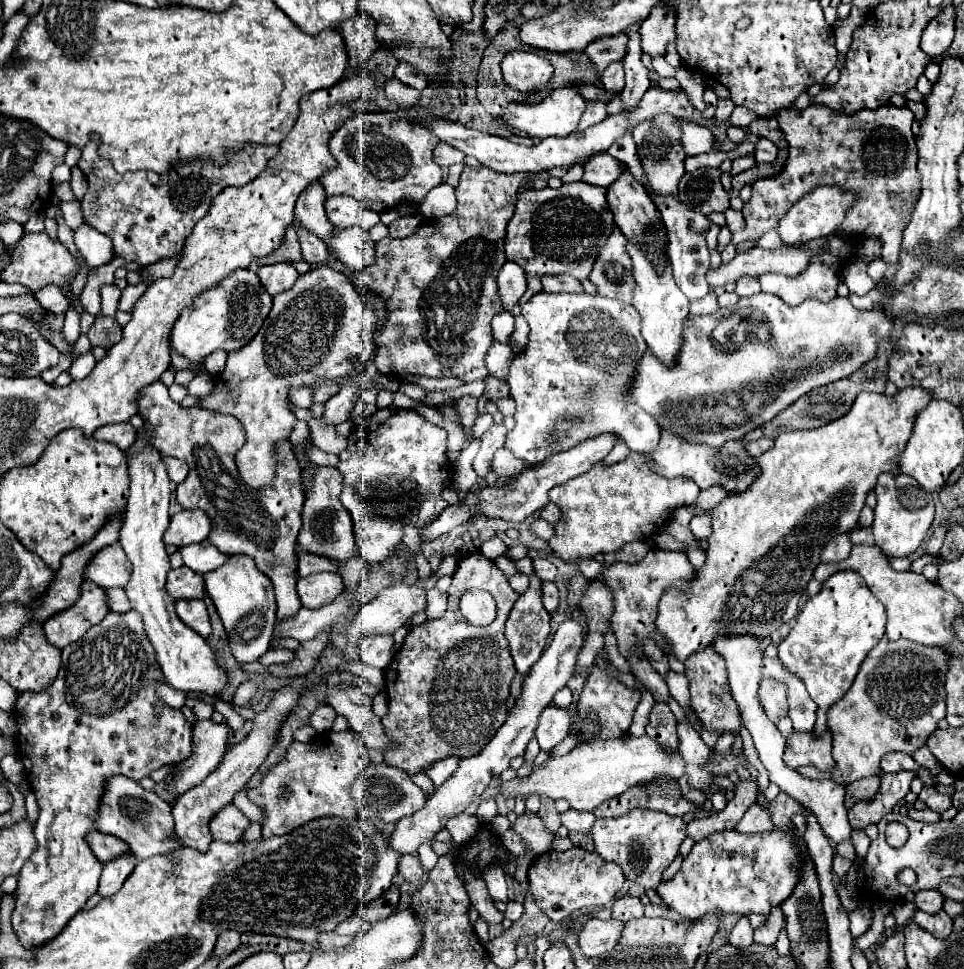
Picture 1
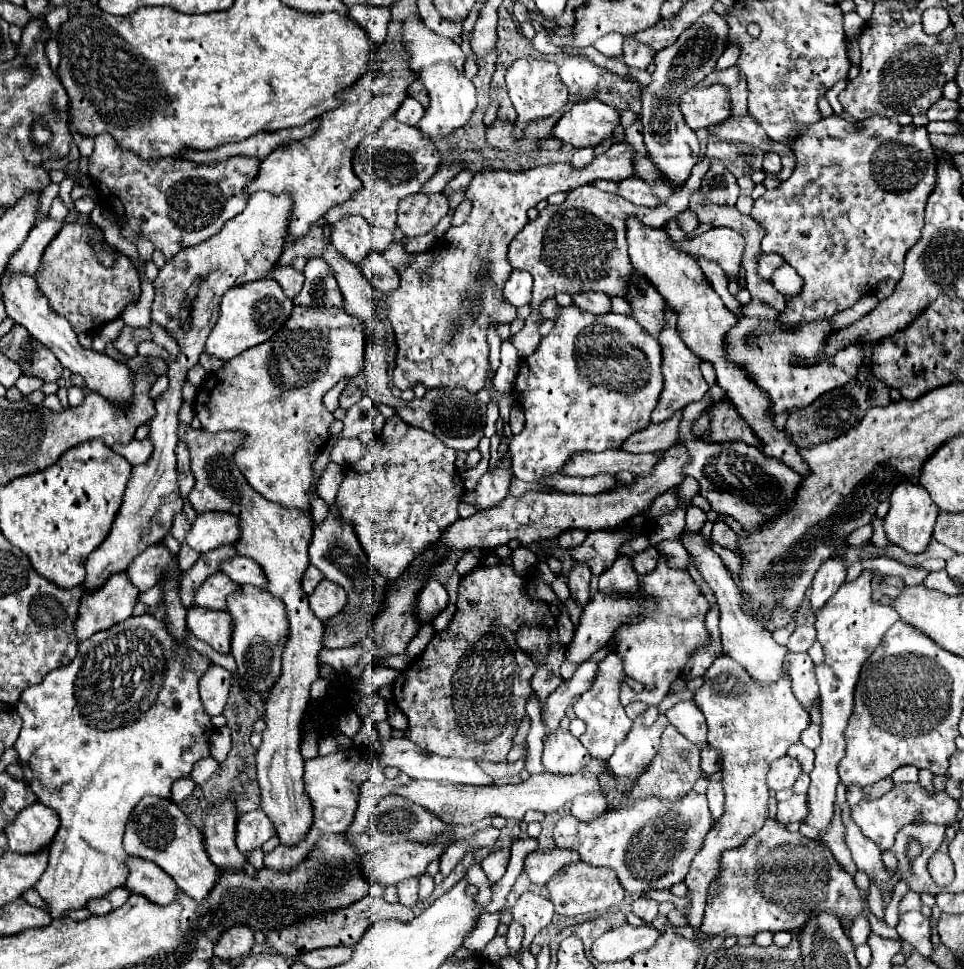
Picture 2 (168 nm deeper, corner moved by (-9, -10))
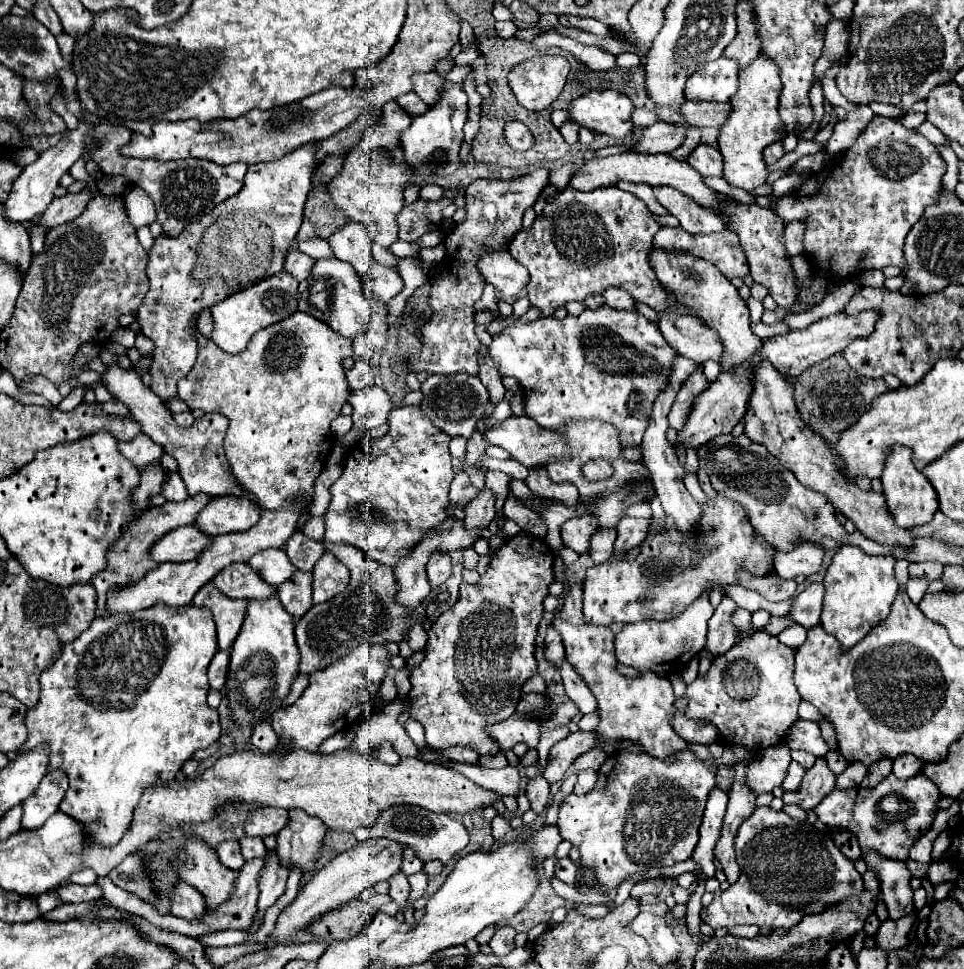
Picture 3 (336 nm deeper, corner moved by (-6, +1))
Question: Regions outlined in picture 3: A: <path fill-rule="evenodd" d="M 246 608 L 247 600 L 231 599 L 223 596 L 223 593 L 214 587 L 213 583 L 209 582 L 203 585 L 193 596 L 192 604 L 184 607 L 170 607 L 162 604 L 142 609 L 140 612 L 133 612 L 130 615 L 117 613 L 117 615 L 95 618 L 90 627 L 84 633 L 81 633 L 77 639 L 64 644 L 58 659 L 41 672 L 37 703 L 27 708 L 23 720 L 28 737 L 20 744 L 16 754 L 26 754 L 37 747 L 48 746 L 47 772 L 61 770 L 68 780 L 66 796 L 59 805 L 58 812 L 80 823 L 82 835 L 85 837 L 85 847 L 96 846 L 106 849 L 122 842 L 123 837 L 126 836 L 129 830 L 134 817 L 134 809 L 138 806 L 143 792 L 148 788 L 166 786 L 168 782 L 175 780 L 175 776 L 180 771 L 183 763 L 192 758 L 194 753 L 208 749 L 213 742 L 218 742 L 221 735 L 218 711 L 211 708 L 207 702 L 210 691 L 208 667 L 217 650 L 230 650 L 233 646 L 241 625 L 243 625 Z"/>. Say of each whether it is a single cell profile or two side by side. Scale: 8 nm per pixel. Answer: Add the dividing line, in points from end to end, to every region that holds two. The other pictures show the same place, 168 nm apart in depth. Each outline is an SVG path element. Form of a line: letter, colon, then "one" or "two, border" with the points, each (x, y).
A: two, border (192, 605), (204, 607), (210, 613), (215, 625), (218, 649)

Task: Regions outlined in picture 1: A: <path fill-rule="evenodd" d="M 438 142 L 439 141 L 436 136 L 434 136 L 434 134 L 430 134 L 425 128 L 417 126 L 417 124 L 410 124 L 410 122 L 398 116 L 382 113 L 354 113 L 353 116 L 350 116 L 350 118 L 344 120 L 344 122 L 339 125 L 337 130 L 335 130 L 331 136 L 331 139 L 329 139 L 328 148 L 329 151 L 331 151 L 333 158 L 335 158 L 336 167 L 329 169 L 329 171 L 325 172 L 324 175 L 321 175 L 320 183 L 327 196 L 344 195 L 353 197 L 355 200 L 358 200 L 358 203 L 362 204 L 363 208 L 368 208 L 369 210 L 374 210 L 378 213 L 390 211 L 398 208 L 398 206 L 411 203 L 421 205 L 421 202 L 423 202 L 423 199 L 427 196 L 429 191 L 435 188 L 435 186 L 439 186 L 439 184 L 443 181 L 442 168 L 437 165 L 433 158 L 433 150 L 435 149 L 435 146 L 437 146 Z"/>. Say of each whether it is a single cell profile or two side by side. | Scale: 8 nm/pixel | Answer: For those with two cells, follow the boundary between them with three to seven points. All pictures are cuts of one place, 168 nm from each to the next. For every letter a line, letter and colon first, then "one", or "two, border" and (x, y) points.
A: one

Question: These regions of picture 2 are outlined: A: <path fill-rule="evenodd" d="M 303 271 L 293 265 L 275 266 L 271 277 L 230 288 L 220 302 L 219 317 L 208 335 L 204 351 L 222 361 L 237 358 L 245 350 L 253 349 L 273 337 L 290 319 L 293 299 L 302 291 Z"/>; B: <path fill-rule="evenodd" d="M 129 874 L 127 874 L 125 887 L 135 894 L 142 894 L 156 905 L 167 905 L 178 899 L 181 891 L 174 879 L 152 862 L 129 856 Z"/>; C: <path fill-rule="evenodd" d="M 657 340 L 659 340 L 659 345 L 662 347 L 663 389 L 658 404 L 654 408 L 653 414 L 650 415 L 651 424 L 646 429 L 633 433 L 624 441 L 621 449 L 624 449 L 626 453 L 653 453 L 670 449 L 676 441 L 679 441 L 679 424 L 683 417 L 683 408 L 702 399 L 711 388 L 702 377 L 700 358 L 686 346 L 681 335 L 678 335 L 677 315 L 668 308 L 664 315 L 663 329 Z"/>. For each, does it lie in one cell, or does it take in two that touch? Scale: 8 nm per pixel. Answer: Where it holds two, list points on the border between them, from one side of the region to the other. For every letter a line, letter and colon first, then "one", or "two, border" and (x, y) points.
A: two, border (270, 277), (281, 288), (292, 299)
B: one
C: two, border (681, 410), (677, 410), (663, 421), (651, 424)

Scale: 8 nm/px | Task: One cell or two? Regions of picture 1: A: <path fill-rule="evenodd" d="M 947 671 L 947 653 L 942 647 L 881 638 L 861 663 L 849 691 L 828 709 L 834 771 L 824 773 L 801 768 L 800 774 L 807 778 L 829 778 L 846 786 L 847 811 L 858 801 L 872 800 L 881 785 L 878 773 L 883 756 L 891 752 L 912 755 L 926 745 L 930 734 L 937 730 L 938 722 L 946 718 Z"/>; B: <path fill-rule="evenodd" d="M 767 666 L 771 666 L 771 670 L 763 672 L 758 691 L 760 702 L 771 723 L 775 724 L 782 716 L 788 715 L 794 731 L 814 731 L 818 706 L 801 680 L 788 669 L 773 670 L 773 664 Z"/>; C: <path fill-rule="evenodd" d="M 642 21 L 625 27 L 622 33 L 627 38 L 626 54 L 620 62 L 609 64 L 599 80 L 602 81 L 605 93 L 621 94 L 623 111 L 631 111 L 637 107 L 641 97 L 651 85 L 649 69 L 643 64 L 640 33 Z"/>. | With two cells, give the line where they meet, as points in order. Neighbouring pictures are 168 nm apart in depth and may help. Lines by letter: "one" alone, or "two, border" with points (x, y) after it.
A: two, border (877, 775), (873, 774), (845, 785)
B: two, border (762, 679), (765, 677), (772, 678), (778, 680), (784, 686), (788, 714)
C: two, border (621, 61), (624, 86), (620, 92)

